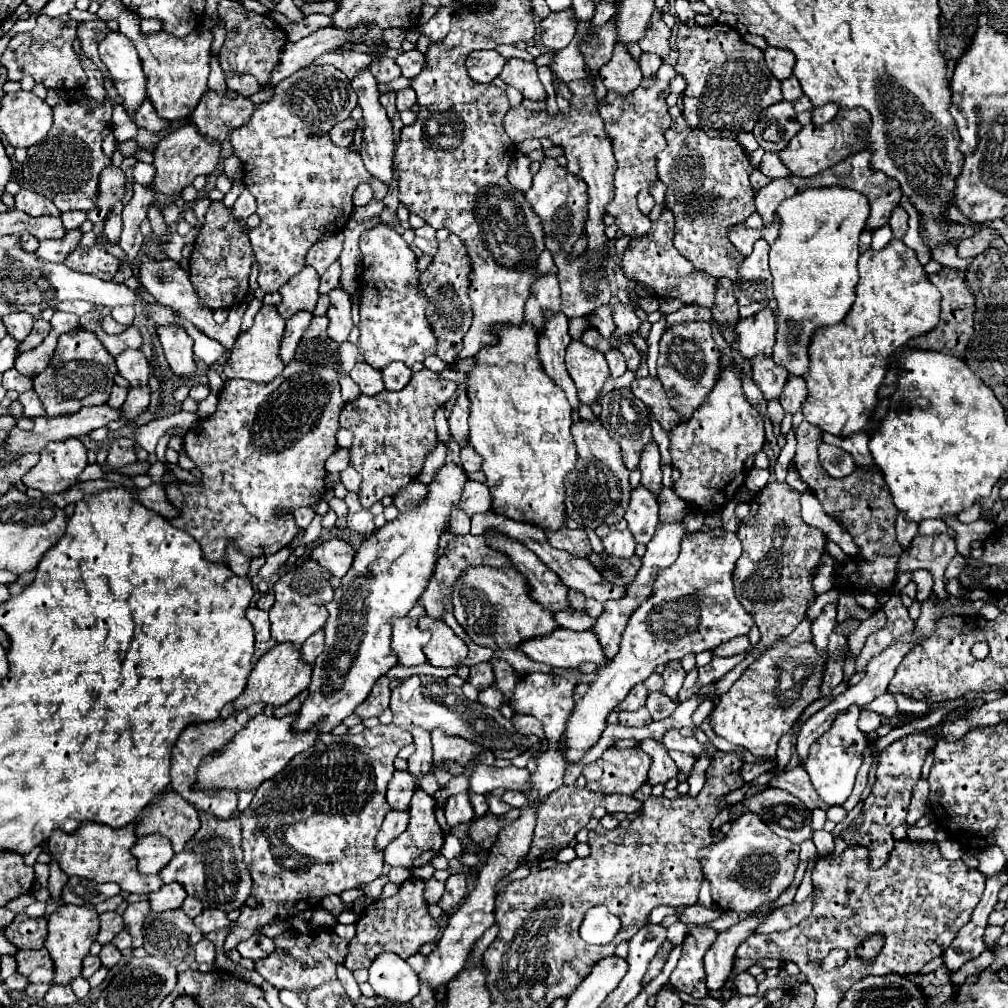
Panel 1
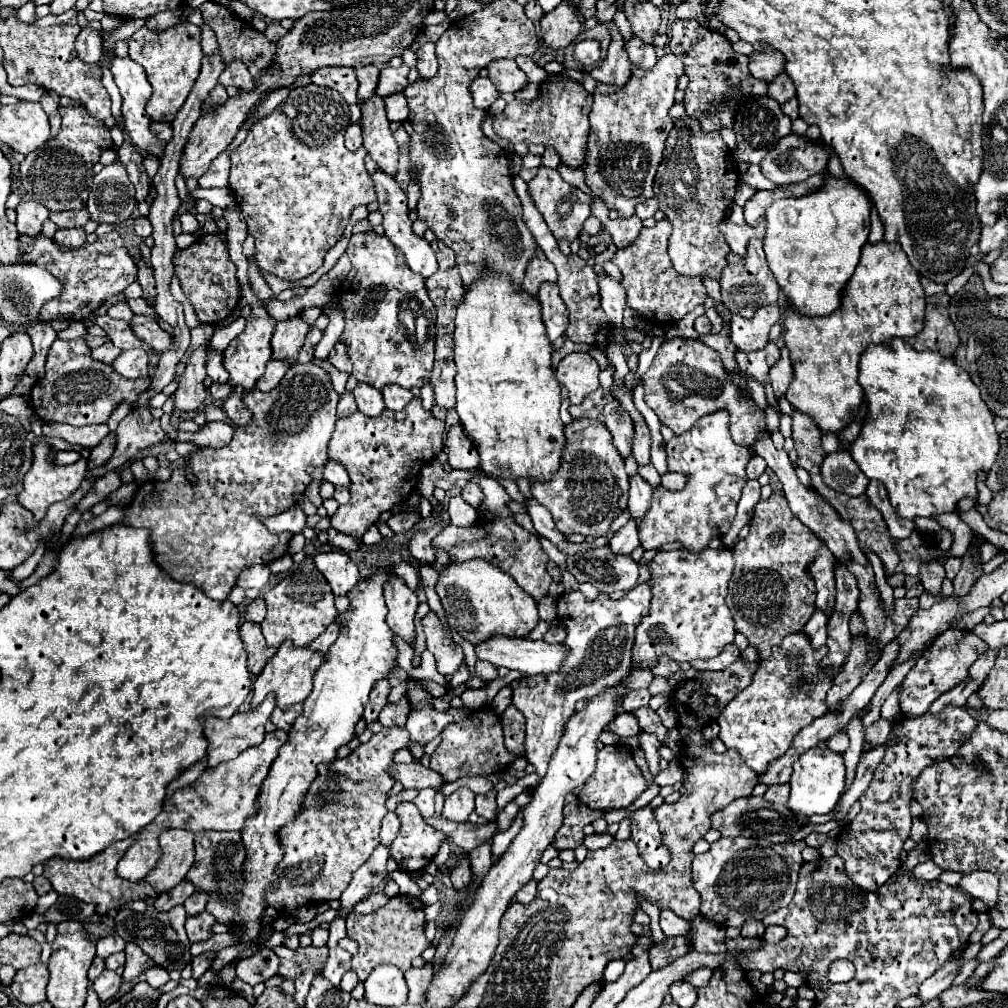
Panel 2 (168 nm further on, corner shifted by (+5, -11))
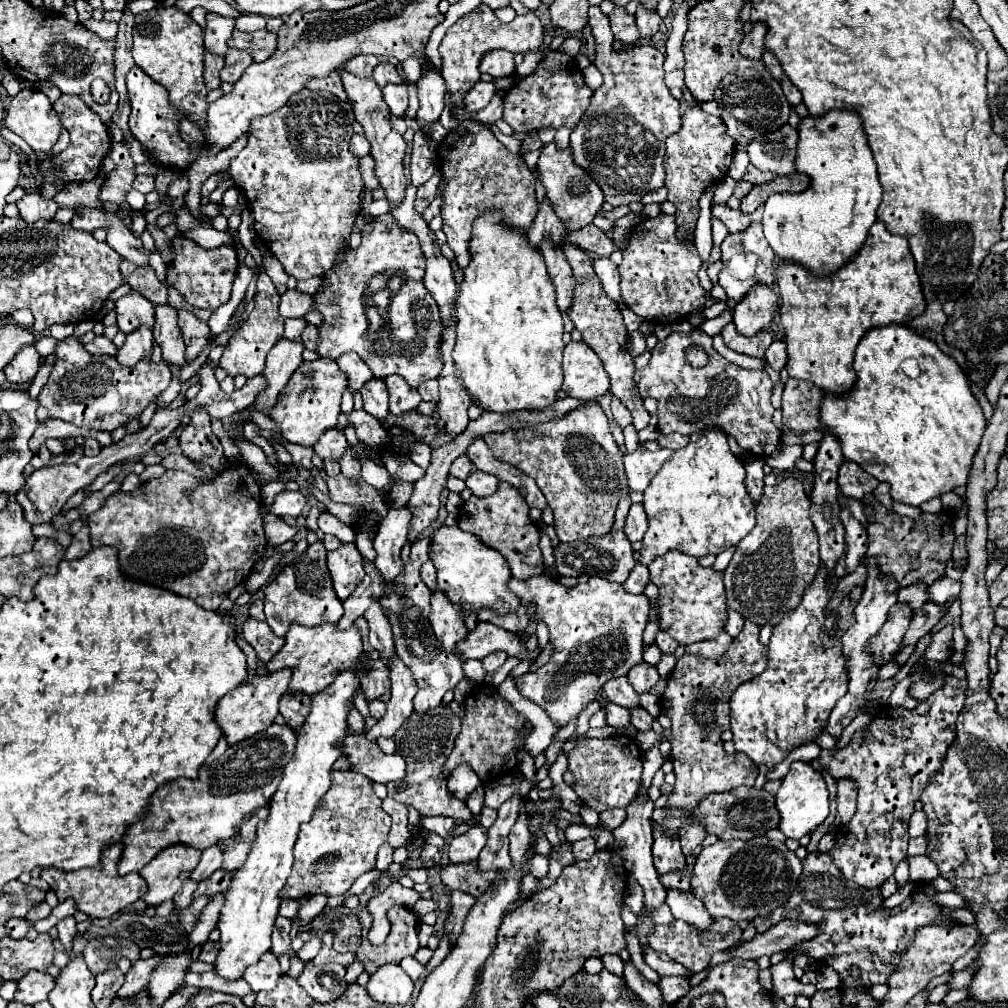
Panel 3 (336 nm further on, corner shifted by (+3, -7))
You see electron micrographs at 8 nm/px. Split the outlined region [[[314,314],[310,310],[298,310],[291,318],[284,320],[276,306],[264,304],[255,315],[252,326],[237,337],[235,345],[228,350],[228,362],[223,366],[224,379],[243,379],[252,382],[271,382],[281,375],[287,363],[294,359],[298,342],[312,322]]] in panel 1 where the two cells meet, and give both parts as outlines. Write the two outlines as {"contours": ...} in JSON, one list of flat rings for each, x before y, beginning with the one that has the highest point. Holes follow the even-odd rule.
{"contours":[[[264,304,257,312,252,326,237,337,235,345,228,350,228,362,223,366,224,379,243,379,252,382,271,382,277,375,281,375,285,363,281,360,280,349,283,341,286,320,283,319,276,306]],[[298,310,286,320,283,341,281,341,280,356,285,365,294,359,298,342,312,322,314,314,310,310]]]}

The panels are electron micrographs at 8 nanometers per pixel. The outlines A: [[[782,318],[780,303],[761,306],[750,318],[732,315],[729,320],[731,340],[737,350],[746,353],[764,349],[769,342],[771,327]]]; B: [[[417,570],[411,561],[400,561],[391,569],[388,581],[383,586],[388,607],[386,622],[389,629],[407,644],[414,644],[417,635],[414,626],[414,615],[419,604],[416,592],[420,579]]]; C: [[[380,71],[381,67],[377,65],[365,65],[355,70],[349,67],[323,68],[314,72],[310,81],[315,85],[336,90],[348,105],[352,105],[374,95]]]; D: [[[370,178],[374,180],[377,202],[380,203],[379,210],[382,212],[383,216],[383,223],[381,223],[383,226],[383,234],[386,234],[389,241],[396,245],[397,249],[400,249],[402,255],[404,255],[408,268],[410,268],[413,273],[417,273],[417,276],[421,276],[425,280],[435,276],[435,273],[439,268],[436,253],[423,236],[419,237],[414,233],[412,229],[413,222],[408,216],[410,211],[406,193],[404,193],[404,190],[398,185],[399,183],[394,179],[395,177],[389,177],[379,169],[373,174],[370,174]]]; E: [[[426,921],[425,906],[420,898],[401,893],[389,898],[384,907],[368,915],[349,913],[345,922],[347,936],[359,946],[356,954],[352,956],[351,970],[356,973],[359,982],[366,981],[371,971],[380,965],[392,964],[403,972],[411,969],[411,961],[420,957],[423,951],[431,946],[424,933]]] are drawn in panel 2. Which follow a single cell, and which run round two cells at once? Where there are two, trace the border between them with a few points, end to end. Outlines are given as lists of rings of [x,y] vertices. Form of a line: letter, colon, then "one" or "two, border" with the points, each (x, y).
A: one
B: two, border (391, 571), (395, 572), (415, 592)
C: two, border (355, 70), (355, 78), (358, 83), (356, 91), (358, 102)
D: one
E: one

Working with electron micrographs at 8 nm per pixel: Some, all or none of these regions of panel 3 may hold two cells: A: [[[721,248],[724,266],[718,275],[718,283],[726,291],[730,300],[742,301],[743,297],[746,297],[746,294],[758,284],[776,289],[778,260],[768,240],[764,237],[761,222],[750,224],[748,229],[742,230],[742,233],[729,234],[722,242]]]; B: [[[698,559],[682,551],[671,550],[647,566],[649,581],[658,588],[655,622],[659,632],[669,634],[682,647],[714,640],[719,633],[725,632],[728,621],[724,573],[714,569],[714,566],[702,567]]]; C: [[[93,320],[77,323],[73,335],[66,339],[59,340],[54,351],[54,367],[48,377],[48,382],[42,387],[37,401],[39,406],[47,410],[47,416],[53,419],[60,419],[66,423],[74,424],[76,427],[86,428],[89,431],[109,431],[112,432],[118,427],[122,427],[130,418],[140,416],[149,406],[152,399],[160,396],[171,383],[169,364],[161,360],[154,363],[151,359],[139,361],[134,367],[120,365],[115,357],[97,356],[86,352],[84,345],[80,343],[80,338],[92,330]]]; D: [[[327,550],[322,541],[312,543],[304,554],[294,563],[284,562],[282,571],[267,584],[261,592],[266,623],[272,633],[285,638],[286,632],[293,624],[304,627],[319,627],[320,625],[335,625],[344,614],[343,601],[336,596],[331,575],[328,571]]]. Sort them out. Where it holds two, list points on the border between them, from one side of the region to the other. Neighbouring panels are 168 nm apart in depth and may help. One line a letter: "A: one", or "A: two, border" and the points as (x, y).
A: one
B: one
C: one
D: one

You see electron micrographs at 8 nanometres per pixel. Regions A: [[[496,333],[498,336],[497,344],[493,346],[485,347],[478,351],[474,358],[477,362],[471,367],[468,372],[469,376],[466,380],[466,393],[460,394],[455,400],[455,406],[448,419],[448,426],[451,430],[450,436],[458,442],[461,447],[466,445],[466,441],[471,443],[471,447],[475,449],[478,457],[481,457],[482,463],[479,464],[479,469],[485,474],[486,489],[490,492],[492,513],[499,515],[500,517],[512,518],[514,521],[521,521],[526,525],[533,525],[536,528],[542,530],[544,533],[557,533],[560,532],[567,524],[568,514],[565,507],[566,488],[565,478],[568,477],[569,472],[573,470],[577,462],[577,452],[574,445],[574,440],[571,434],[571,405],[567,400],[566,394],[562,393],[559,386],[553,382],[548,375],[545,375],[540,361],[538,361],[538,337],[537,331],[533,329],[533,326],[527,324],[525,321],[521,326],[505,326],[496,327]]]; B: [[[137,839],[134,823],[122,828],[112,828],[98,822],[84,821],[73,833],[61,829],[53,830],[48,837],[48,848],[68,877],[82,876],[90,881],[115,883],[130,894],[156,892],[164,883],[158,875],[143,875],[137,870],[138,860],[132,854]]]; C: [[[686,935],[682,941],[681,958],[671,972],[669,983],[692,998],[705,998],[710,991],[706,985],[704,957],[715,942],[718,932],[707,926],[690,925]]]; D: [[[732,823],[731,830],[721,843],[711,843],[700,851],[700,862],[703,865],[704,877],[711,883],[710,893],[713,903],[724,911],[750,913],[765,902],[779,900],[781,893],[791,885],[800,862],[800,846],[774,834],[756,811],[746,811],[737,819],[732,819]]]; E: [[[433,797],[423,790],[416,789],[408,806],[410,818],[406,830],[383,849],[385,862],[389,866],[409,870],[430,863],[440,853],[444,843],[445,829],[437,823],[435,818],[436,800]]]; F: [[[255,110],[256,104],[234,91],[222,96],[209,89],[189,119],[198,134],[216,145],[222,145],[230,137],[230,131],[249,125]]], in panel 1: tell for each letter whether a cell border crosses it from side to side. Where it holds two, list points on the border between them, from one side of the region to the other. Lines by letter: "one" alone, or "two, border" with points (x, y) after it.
A: two, border (466, 393), (470, 405), (467, 421), (469, 429), (468, 440)
B: one
C: one
D: one
E: one
F: one

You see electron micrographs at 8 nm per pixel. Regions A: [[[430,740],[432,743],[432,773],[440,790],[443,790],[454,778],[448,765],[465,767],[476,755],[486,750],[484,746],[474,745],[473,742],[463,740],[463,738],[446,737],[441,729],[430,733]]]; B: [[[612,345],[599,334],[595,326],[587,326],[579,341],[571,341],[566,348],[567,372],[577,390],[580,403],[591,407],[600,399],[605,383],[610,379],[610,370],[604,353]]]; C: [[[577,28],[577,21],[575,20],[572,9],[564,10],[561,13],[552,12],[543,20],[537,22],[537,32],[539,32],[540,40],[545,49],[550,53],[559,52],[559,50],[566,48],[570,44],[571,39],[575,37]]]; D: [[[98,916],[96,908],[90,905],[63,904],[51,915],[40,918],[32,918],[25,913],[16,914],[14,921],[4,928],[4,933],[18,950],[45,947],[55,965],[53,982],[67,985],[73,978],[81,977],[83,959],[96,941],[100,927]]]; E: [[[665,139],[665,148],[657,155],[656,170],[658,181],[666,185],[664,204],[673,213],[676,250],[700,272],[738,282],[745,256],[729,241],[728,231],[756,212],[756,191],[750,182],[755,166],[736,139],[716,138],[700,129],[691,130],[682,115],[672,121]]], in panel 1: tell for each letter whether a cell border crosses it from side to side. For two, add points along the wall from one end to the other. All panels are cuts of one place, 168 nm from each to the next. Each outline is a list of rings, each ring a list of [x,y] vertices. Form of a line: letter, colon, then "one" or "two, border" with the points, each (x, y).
A: one
B: two, border (579, 341), (598, 351), (604, 352)
C: one
D: two, border (48, 916), (47, 931), (44, 946)
E: one

